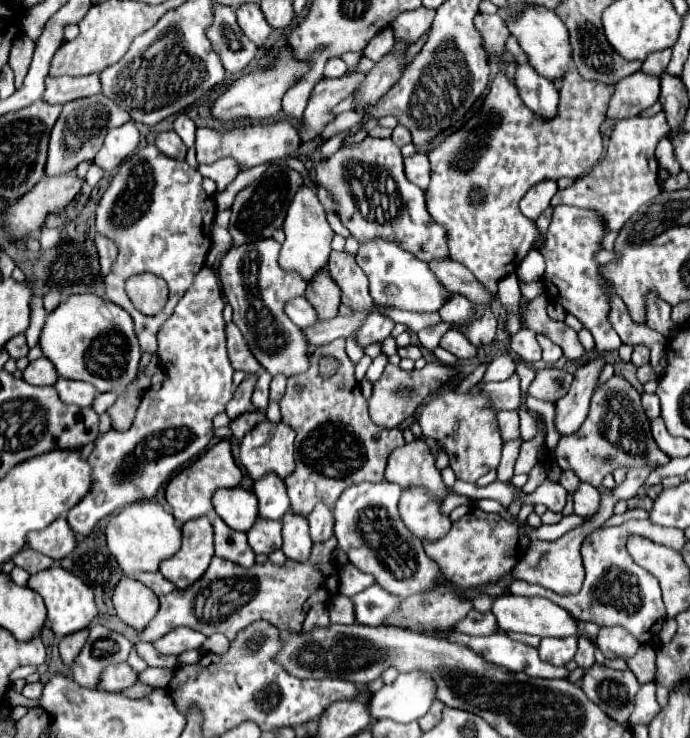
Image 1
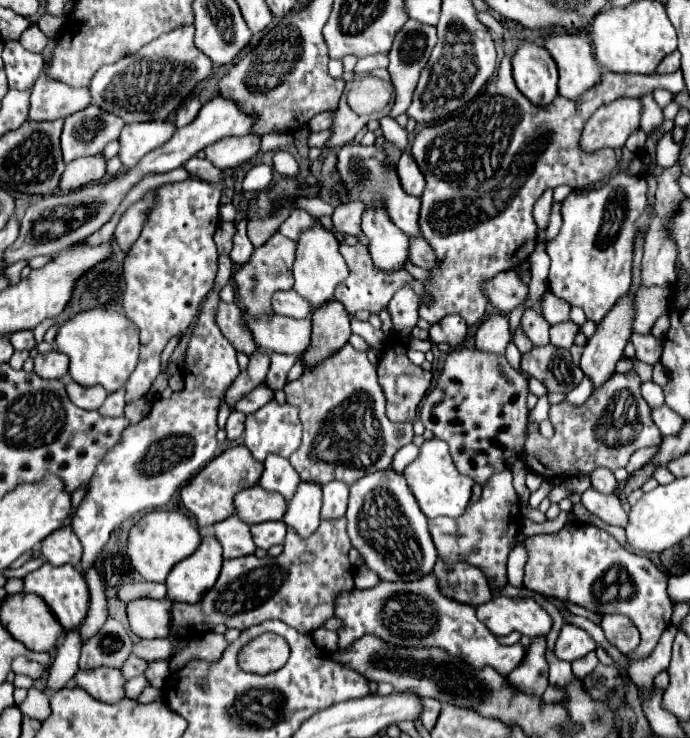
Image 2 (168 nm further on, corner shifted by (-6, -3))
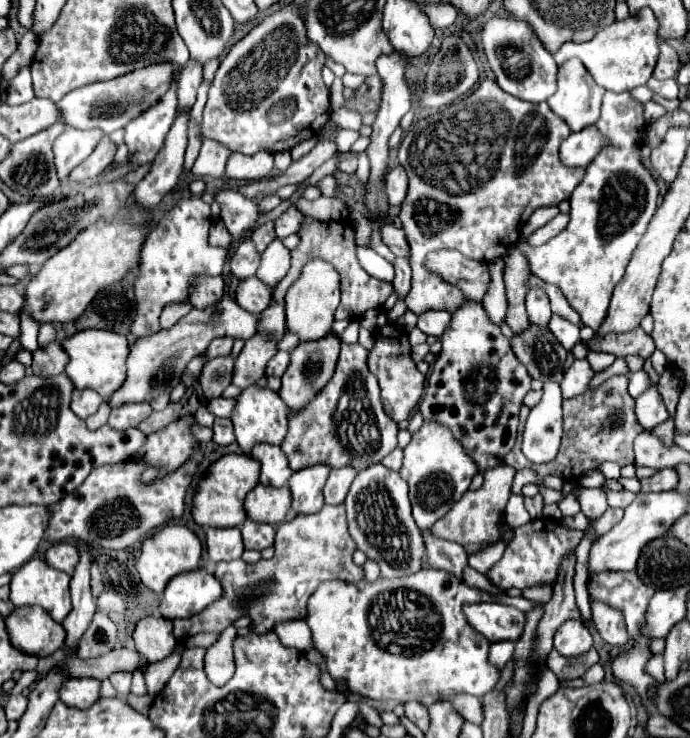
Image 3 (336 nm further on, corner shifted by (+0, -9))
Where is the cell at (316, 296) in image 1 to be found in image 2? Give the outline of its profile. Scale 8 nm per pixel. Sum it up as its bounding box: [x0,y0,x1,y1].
[302,300,350,364]

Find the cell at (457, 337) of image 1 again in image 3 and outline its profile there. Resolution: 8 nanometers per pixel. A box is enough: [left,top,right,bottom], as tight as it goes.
[418,310,450,338]

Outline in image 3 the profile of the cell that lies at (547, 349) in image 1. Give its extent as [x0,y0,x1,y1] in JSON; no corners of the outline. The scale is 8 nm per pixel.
[548,316,580,352]

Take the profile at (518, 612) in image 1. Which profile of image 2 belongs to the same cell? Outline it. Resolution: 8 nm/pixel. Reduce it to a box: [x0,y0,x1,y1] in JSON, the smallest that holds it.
[476,594,552,638]

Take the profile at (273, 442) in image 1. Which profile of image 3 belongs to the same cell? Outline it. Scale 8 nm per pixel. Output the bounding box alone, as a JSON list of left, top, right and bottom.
[230,384,288,454]

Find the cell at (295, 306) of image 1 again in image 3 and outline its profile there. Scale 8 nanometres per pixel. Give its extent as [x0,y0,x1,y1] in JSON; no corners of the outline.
[236,276,272,316]

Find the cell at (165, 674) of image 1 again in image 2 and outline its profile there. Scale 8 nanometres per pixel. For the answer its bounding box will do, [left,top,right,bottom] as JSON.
[124,676,148,698]

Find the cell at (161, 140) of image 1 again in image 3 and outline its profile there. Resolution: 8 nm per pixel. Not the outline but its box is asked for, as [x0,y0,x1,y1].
[214,188,258,240]

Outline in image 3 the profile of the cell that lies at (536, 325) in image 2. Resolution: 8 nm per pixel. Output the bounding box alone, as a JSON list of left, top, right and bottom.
[526,288,552,328]

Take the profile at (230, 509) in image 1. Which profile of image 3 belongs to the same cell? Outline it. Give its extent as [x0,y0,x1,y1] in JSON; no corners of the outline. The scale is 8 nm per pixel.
[244,484,292,524]

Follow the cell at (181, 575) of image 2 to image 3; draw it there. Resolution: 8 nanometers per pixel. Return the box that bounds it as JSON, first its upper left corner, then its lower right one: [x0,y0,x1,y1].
[160,568,222,620]

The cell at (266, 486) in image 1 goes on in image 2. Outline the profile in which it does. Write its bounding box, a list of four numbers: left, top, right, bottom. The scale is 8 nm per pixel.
[258,454,300,500]

